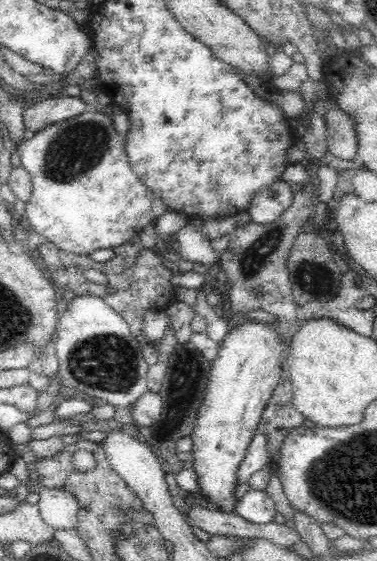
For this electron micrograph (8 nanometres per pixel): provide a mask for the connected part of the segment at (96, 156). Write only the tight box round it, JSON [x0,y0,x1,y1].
[17,111,155,256]

